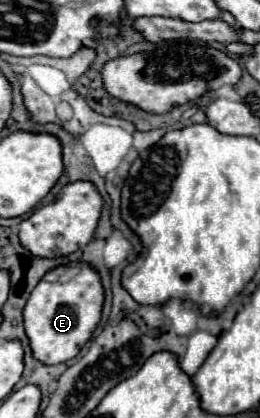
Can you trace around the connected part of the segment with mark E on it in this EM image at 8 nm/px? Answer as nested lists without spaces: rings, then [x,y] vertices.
[[[70,262],[50,270],[32,290],[24,306],[24,326],[32,354],[44,364],[60,364],[74,358],[92,338],[104,304],[102,278],[88,262]]]

